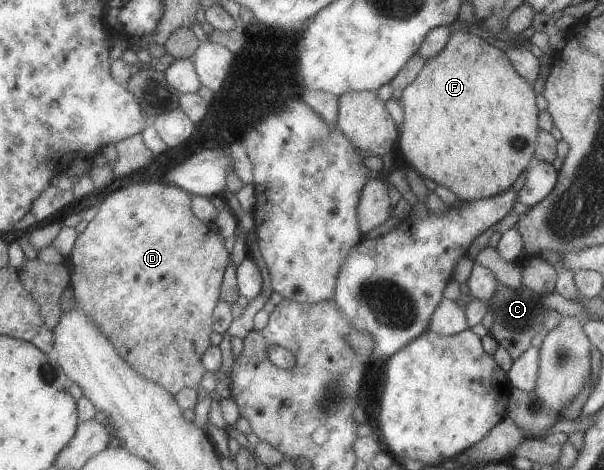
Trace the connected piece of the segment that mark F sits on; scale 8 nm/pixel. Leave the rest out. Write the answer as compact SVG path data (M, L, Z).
M466 30L451 32L442 50L422 65L414 82L397 93L403 110L398 145L406 162L421 177L445 186L460 201L502 194L534 162L540 110L531 85L515 72L503 50Z

